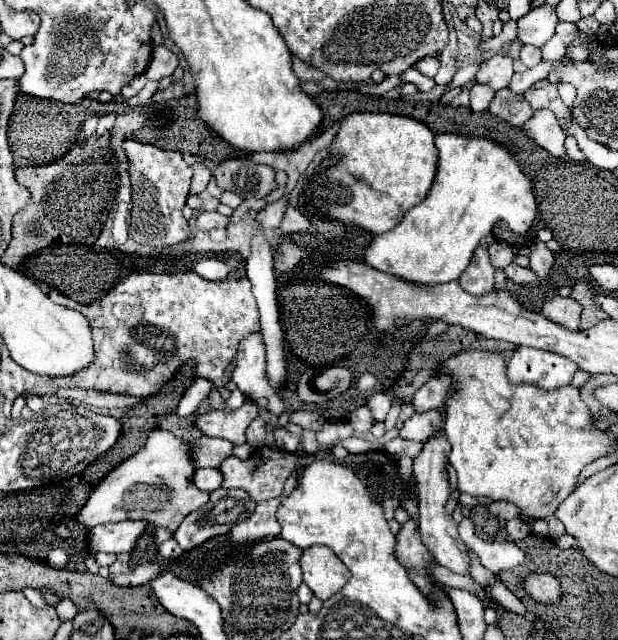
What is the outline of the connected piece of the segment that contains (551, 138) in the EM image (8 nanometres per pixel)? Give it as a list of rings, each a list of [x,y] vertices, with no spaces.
[[[549,109],[535,111],[535,115],[523,125],[523,129],[537,141],[537,145],[547,149],[553,157],[567,157],[567,151],[565,151],[567,135],[561,129],[559,121],[555,119],[553,111]]]

